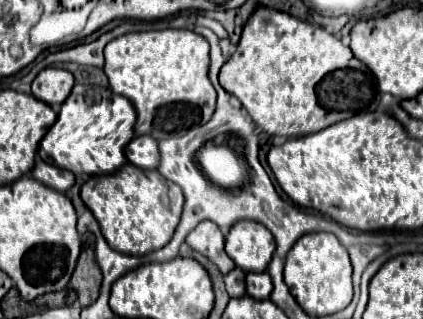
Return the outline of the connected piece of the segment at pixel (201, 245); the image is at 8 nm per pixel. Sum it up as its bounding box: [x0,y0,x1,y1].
[187,221,235,275]

